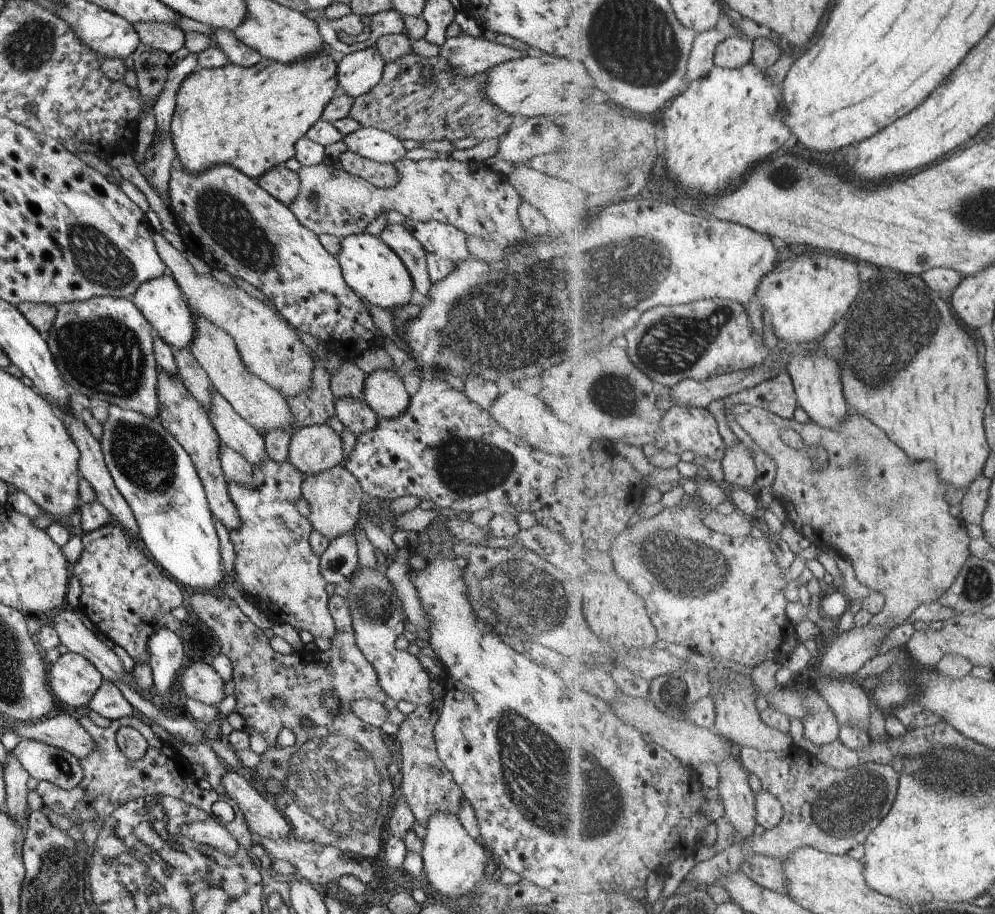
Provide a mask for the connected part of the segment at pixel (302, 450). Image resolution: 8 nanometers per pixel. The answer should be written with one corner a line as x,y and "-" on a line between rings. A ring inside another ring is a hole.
327,424
297,429
290,436
287,462
305,473
318,473
342,462
340,435

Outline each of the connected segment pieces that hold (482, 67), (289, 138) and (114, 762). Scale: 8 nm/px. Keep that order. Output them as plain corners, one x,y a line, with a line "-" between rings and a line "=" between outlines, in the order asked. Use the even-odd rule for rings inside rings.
461,32
455,37
444,38
438,56
439,60
442,57
447,60
452,73
470,77
527,55
526,51
490,42
483,36
473,37
=
319,51
316,55
297,59
292,63
280,63
261,58
250,67
242,67
233,63
227,63
219,68
200,69
188,74
176,90
174,98
174,111
170,122
169,137
174,144
174,151
177,155
175,161
179,162
189,173
200,173
203,169
213,165
231,165
234,169
240,170
249,178
257,180
266,170
273,168
279,163
294,156
294,144
298,138
304,136
305,132
311,128
311,125
320,118
325,105
338,93
338,84
336,81
336,64
333,63
331,56
325,51
=
87,715
79,716
78,721
87,734
91,735
95,748
92,753
79,761
83,776
79,784
76,784
72,789
65,790
47,781
37,781
34,791
41,797
42,804
49,810
73,820
71,808
75,802
81,802
85,792
91,792
91,794
95,792
97,798
89,800
89,804
93,802
95,810
106,813
138,797
161,795
179,799
186,804
197,806
207,814
212,814
211,805
221,799
224,800
212,789
200,790
188,761
168,742
160,741
155,737
151,728
141,722
137,716
123,716
123,718
112,720
107,727
103,728
94,725
-
120,726
129,726
135,729
147,741
147,750
139,760
133,762
127,760
117,749
114,736

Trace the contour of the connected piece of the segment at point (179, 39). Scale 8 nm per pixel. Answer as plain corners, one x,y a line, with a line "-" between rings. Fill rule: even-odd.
136,22
132,24
139,42
169,55
183,47
184,32
171,23

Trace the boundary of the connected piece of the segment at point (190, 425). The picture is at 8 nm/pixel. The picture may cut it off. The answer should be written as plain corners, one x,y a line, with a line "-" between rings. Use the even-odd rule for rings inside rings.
157,368
156,390
158,396
158,422
162,424
177,441
177,444
189,455
195,472
203,487
207,506
227,530
238,529
240,520
237,509
233,506
226,489
219,457
218,448
221,444
215,429
211,426
206,410
191,396
185,385
175,375
167,374

